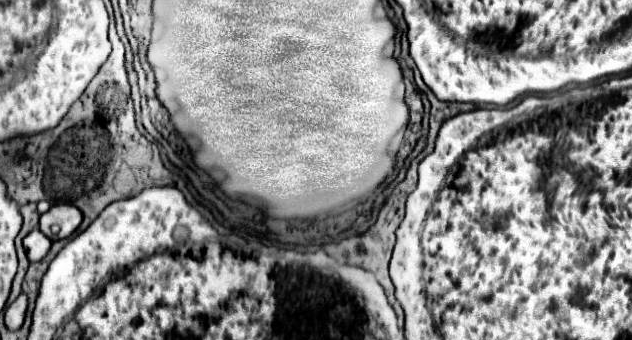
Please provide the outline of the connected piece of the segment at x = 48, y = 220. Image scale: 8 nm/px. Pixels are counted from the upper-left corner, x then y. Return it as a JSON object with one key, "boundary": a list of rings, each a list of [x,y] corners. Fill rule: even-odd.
{"boundary":[[[52,205],[50,211],[46,211],[44,215],[40,215],[40,231],[50,239],[50,241],[58,241],[64,237],[70,237],[78,225],[82,223],[82,213],[72,207],[72,205]],[[52,225],[58,225],[60,231],[54,233]]]}

